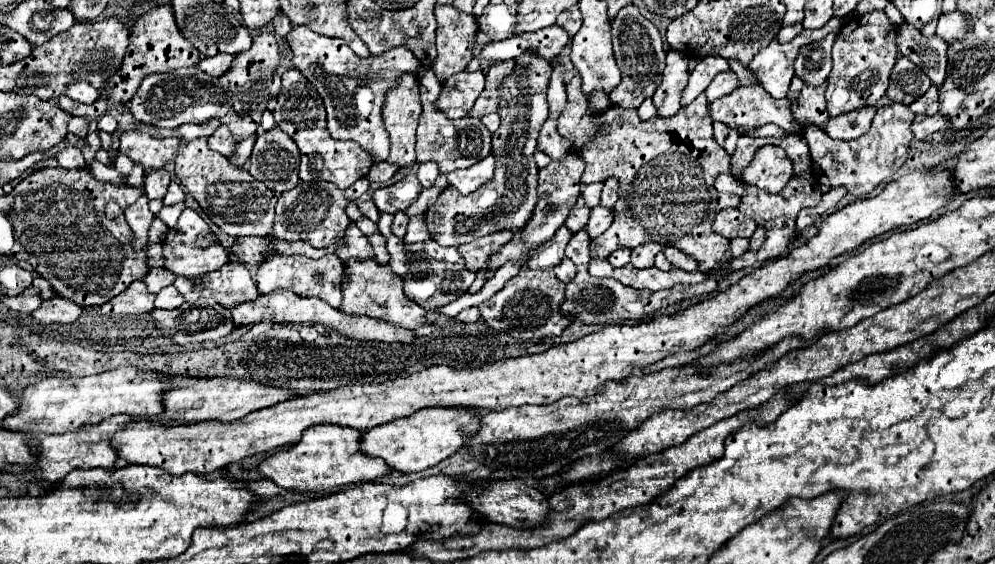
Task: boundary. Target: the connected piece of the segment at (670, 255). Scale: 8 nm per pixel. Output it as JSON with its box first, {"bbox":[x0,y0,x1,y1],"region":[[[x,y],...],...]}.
{"bbox":[663,246,699,270],"region":[[[669,246],[669,248],[665,248],[663,252],[665,252],[667,260],[669,260],[669,262],[673,262],[673,266],[675,266],[675,268],[683,268],[683,270],[697,270],[697,266],[699,266],[695,258],[687,256],[685,252],[677,250],[675,246]]]}

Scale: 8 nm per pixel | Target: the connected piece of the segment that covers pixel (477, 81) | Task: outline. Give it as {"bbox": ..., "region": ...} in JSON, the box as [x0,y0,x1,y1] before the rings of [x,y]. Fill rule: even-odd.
{"bbox":[437,70,485,120],"region":[[[481,70],[453,74],[443,84],[437,106],[451,120],[463,118],[467,116],[477,96],[483,92],[483,88],[485,88],[485,74]]]}

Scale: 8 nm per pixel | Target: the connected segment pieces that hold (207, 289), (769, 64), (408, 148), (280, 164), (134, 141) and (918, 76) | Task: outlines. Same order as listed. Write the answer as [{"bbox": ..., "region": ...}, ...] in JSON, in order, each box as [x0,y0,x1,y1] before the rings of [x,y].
[{"bbox":[175,262,259,308],"region":[[[227,262],[217,272],[203,274],[199,278],[177,278],[175,288],[187,302],[189,298],[195,300],[195,296],[205,296],[217,300],[223,308],[235,308],[259,298],[257,286],[247,266],[241,262]]]},{"bbox":[749,18,841,98],"region":[[[831,18],[819,30],[801,30],[801,34],[797,34],[787,44],[781,44],[777,40],[773,40],[769,46],[761,48],[753,56],[753,60],[749,64],[749,70],[751,70],[753,78],[773,98],[785,98],[785,94],[789,90],[789,84],[791,84],[791,78],[795,76],[793,74],[793,62],[799,54],[799,48],[825,38],[829,32],[835,32],[839,28],[839,24],[841,24],[839,18]]]},{"bbox":[383,74,421,168],"region":[[[405,74],[401,86],[387,92],[383,122],[391,136],[391,164],[407,168],[415,164],[415,130],[419,124],[421,100],[419,100],[419,80]]]},{"bbox":[249,126,299,192],"region":[[[279,126],[261,134],[249,158],[249,172],[269,190],[285,192],[299,184],[299,148]]]},{"bbox":[119,130,179,168],"region":[[[129,130],[121,134],[119,152],[127,154],[133,162],[143,164],[143,168],[163,168],[179,150],[179,138],[163,138],[157,140],[139,130]]]},{"bbox":[887,56,931,104],"region":[[[899,56],[893,72],[891,72],[891,82],[887,88],[887,96],[891,102],[903,102],[903,104],[913,104],[917,98],[921,98],[931,86],[931,80],[927,74],[909,62],[909,58]]]}]

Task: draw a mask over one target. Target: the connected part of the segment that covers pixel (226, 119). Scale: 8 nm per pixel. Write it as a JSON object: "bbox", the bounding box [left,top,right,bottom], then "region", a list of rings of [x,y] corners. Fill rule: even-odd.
{"bbox":[129,32,279,140],"region":[[[261,32],[251,50],[237,54],[233,70],[219,78],[211,78],[211,84],[203,84],[199,78],[189,72],[167,72],[167,74],[151,74],[147,76],[137,94],[129,102],[129,112],[135,120],[143,124],[153,124],[157,128],[177,128],[181,124],[193,122],[203,124],[213,118],[219,118],[237,140],[245,140],[251,134],[257,134],[261,114],[267,108],[269,100],[269,84],[273,74],[279,68],[279,44],[273,32]]]}

